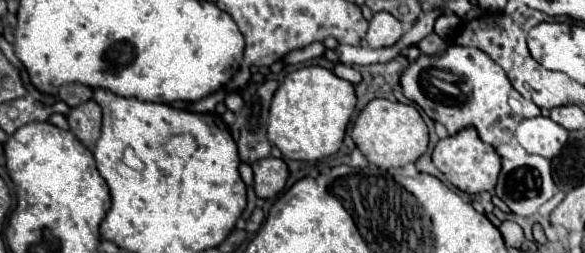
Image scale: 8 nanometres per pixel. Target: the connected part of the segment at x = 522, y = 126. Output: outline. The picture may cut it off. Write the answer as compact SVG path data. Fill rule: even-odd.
M539 115L533 119L523 119L519 123L517 141L527 153L553 159L563 149L567 141L567 131L549 117Z

